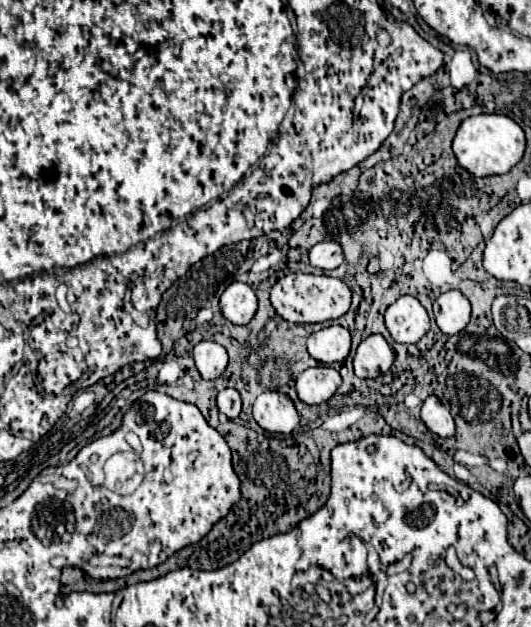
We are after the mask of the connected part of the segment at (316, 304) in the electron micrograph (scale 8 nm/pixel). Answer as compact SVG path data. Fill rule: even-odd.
M287 274L279 278L271 288L271 304L275 312L293 324L315 324L315 322L327 322L343 316L349 310L351 304L351 290L339 280L331 276L315 276L315 274Z

